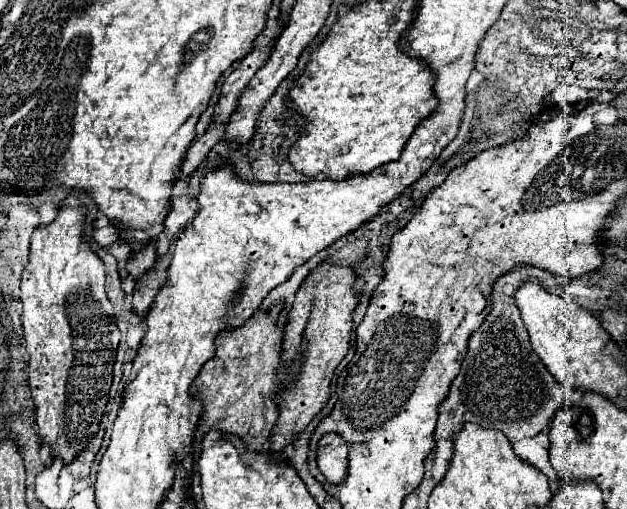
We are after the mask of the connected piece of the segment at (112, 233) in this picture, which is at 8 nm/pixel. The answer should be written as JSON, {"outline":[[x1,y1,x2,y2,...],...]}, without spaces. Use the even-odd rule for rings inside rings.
{"outline":[[105,225,105,227,93,231,93,239,99,245,111,245,111,243,115,243,117,241,117,235,119,235,117,225]]}

